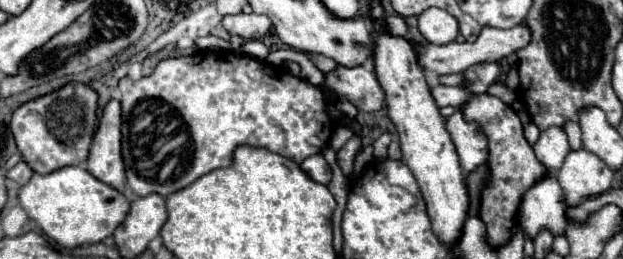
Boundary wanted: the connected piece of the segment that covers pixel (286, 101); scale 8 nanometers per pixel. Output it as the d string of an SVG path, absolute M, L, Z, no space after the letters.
M198 51L190 57L168 57L140 81L122 77L118 89L122 93L122 159L126 181L140 197L150 193L166 197L218 167L228 167L236 145L266 147L302 163L306 157L320 153L332 135L320 87L292 77L286 67L276 67L248 55Z

